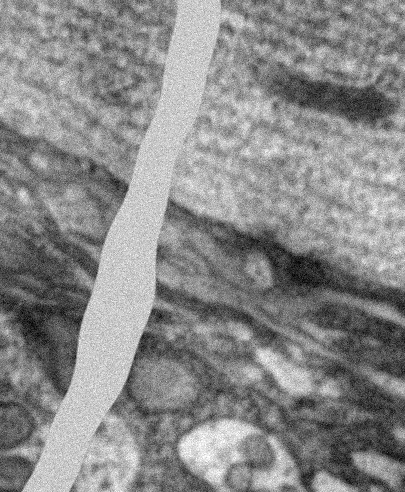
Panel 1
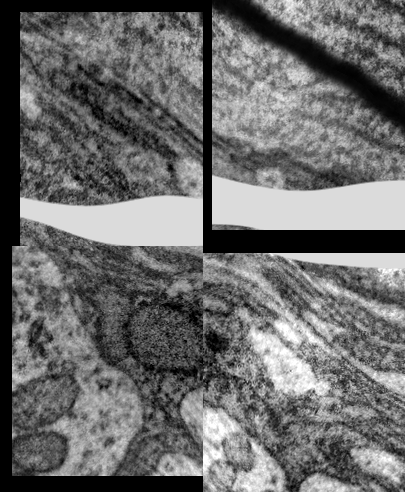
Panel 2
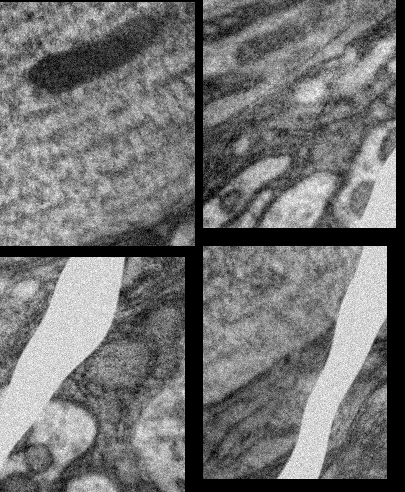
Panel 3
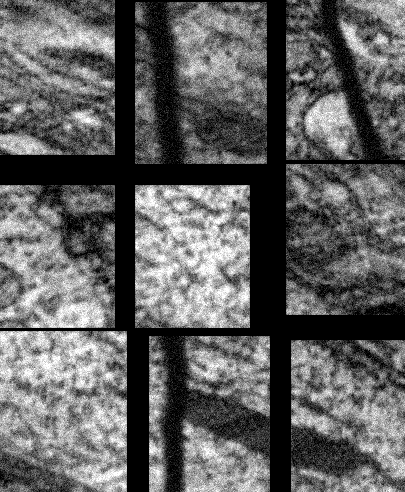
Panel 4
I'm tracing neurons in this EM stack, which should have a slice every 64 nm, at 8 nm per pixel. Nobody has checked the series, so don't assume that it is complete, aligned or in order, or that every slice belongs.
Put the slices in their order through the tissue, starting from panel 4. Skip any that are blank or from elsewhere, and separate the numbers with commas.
4, 3, 1, 2

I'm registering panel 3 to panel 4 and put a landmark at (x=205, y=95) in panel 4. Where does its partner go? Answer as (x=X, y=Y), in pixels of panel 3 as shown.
(x=166, y=213)

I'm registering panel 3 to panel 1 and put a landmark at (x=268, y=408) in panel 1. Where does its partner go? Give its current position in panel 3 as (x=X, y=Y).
(x=384, y=101)

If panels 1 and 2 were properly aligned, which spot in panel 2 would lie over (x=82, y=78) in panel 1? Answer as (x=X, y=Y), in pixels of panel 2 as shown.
(x=171, y=24)

